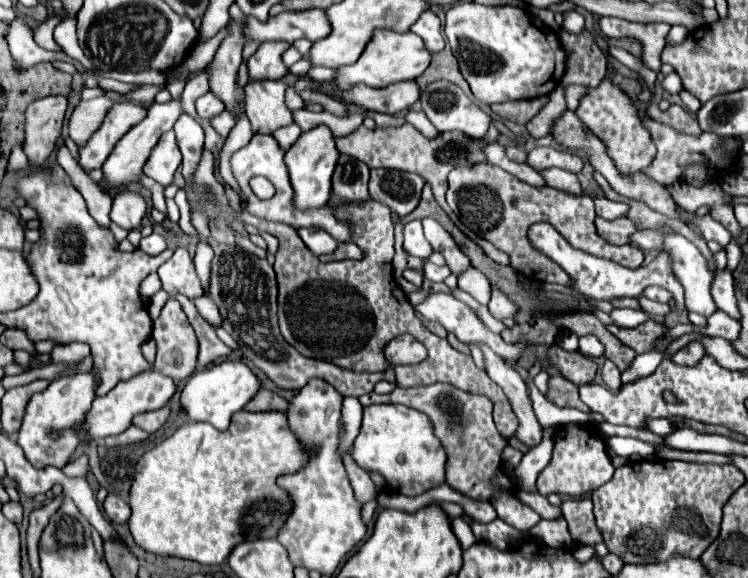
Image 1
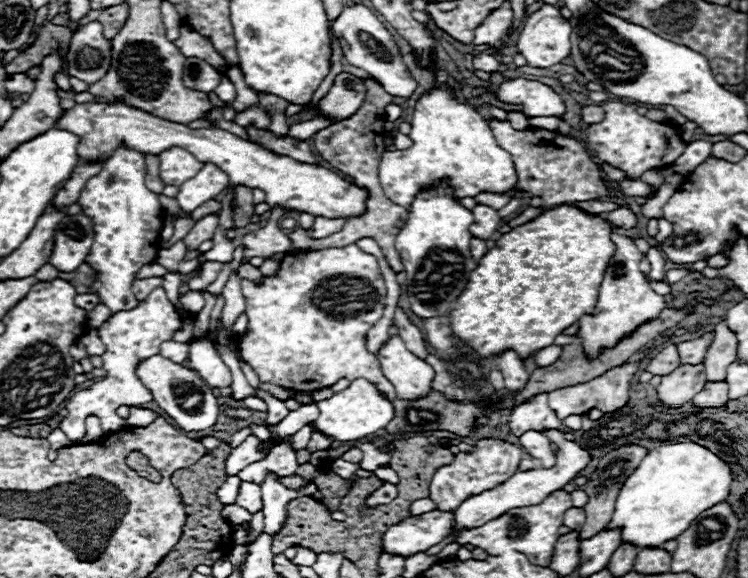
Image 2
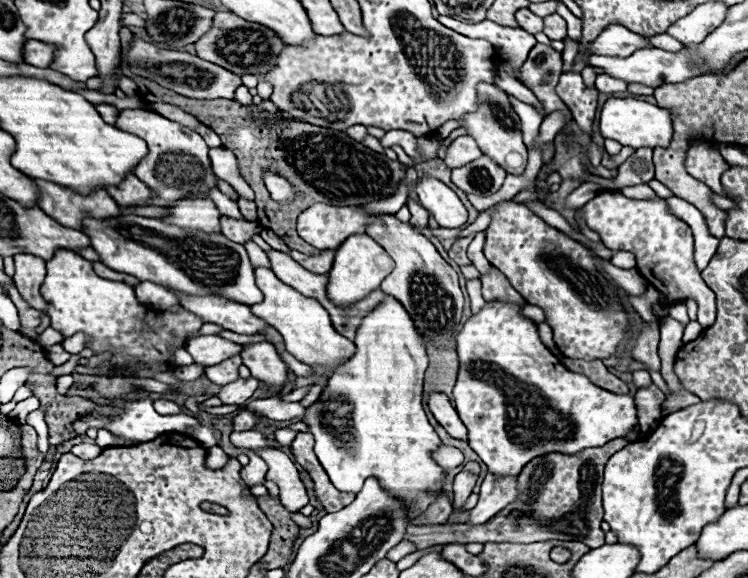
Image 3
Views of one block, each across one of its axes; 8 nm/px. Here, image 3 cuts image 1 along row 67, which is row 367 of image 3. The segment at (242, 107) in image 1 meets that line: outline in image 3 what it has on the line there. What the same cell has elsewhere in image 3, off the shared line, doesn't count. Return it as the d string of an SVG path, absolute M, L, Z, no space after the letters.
M232 356L216 366L208 366L206 368L206 376L218 384L218 386L224 386L224 384L230 384L234 380L238 380L238 368L242 366L242 358L240 356Z

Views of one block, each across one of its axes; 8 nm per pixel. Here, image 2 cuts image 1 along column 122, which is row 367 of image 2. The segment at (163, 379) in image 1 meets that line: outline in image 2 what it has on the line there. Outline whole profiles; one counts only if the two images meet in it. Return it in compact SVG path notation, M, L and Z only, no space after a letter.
M398 334L390 336L376 352L376 356L380 356L380 366L384 368L384 376L396 388L396 398L416 400L430 392L430 382L434 378L432 366L416 358L404 346Z

